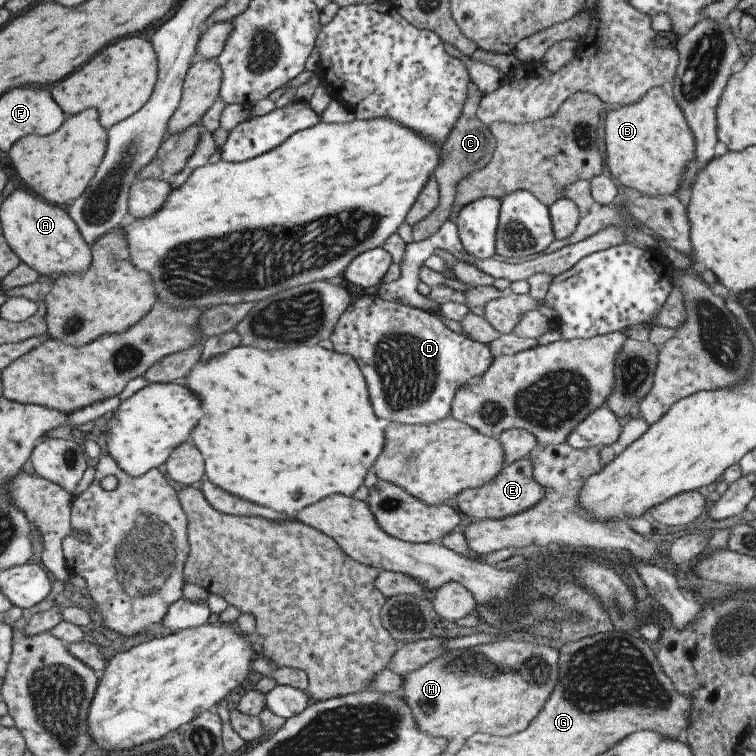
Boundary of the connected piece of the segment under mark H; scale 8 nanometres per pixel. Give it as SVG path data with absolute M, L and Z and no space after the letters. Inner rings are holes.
M521 637L452 649L437 655L416 671L405 673L401 677L400 698L410 706L414 726L419 732L430 737L444 738L451 748L459 747L472 734L509 736L525 730L541 710L558 681L558 660L557 647Z

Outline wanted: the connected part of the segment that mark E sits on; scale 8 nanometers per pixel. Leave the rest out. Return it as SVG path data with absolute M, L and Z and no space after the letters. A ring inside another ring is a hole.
M528 457L505 464L502 470L487 483L474 489L465 489L458 492L451 503L458 512L463 512L473 521L500 519L523 512L536 505L542 499L544 493L543 487L533 480L529 466L530 460Z

